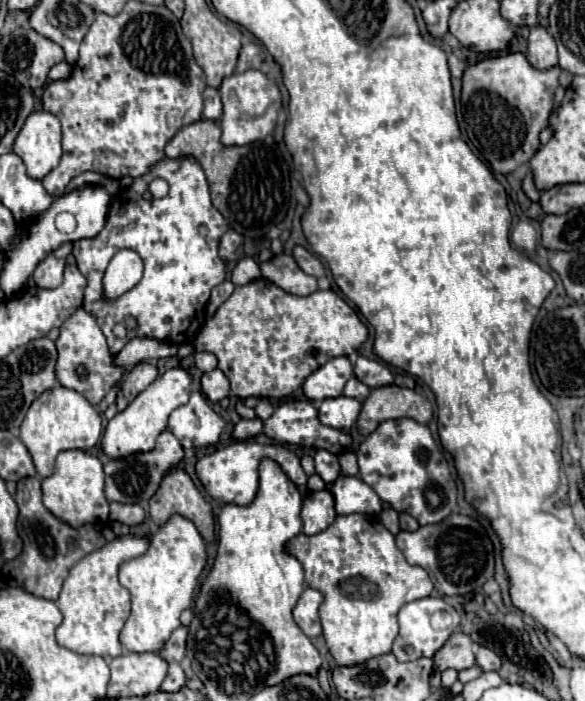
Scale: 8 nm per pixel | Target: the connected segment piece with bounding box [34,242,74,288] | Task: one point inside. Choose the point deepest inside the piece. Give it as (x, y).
(49, 273)

